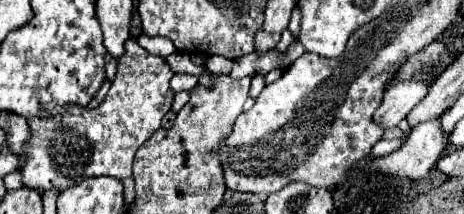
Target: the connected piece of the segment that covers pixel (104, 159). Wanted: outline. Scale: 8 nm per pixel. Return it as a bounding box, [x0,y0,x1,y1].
[22,38,174,190]

